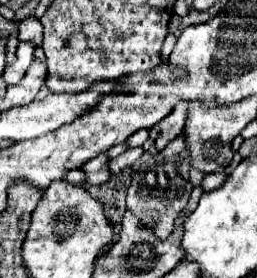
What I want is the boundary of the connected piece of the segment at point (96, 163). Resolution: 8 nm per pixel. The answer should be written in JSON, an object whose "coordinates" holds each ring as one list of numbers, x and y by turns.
{"coordinates":[[97,155,95,159,91,159,89,163,85,163,83,171,87,173,87,185,99,185,99,183,105,183,109,177,111,177,111,171,109,171,109,159,107,155]]}

